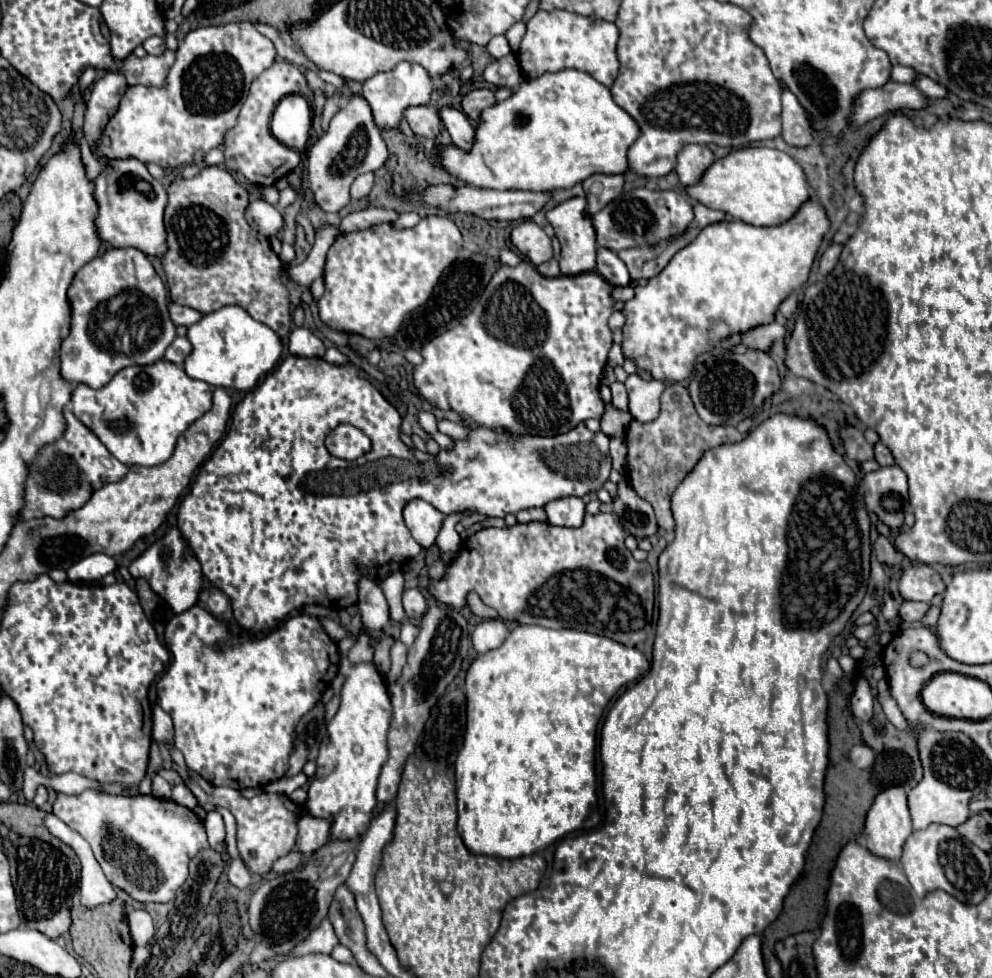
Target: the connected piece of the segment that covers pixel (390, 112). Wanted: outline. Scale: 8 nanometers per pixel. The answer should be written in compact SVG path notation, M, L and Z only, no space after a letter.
M399 63L393 71L377 73L363 83L361 95L369 101L373 109L373 117L379 129L393 129L399 125L403 111L409 105L427 105L433 93L433 79L431 75L417 63Z

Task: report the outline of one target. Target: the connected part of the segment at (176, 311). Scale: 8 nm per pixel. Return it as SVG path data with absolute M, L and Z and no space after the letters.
M169 303L169 317L173 319L175 325L193 325L197 323L203 315L195 309L189 309L189 307L183 307L183 305L177 305L177 303Z

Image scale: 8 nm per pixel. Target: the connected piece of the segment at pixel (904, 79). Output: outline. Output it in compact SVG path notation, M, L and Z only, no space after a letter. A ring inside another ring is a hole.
M895 65L891 69L891 81L897 81L897 83L913 83L915 79L917 79L917 73L911 67Z

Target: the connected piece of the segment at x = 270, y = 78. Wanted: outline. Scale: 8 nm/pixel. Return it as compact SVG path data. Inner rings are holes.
M287 61L275 63L273 67L269 67L265 71L265 75L261 75L259 79L255 79L251 83L247 101L241 107L237 125L225 133L225 141L223 141L225 167L229 171L243 173L249 183L261 185L261 187L275 185L289 171L293 171L295 167L299 167L301 159L303 159L303 153L297 151L297 149L293 149L293 147L287 147L287 145L279 143L273 137L269 123L271 123L271 115L273 115L275 105L283 97L287 97L287 95L305 95L305 93L307 93L307 83L305 83L303 73L295 65L291 65Z

